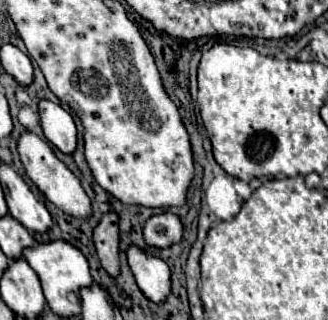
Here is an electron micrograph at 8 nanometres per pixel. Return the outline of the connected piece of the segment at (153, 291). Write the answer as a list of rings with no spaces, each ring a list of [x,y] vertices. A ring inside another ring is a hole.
[[[129,245],[127,261],[129,261],[129,267],[137,279],[137,285],[141,287],[145,297],[159,303],[169,295],[169,289],[171,289],[169,267],[161,257],[151,255],[151,253],[139,249],[137,245]]]

